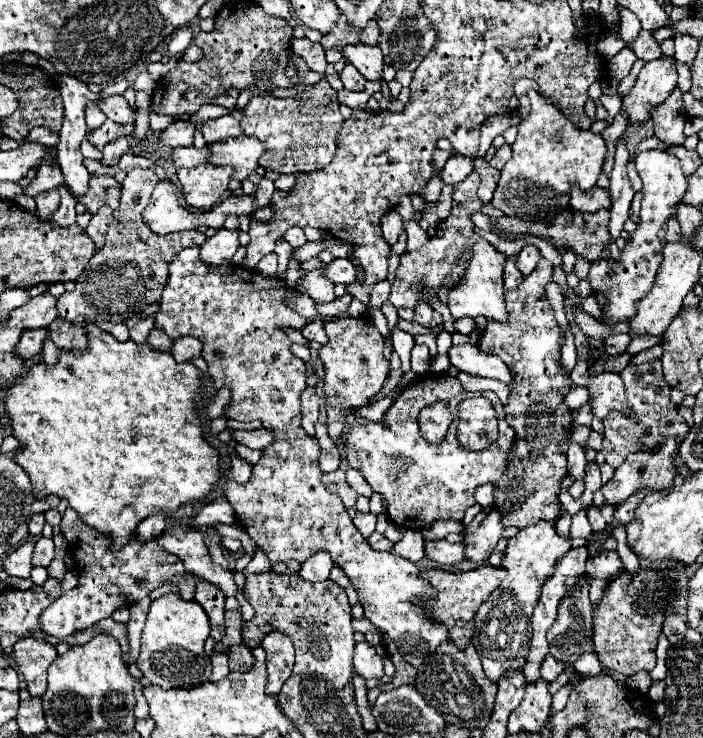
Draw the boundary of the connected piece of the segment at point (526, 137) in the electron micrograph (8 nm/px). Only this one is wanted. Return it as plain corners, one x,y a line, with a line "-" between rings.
527,90
531,112
519,124
517,140
513,142
513,158
501,170
497,190
491,204
505,216
517,216
521,220
547,220
567,208
569,188
579,184
581,190
595,186
601,166
605,162
605,142
591,130
581,130
561,110
547,104
547,100

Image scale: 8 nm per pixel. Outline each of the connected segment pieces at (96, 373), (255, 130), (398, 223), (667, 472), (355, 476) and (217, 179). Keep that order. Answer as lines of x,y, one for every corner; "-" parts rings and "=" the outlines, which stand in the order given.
89,322
87,326
89,326
87,328
89,342
87,342
85,350
59,350
59,360
55,366
47,366
45,362
37,362
35,366
31,366
27,376
21,378
19,382
15,382
7,390
7,394
3,398
3,406
11,420
13,436
19,440
19,452
13,456
13,460
27,472
31,486
33,486
33,494
37,498
47,498
49,494
67,498
69,506
79,514
79,518
85,524
111,536
111,540
113,540
111,548
121,550
129,542
131,532
137,528
137,524
143,518
157,514
159,510
165,514
171,514
185,502
205,498
211,492
211,488
217,484
219,458
217,458
217,450
205,438
201,438
201,422
199,422
197,408
195,408
195,396
199,394
199,388
201,388
201,378
199,378
201,372
191,362
175,362
173,356
169,356
167,352
151,350
149,344
135,344
133,340
119,342
115,336
101,330
97,324
=
323,78
295,98
253,96
243,110
241,130
245,136
253,136
263,144
265,154
259,158
259,164
265,170
279,174
299,174
321,170
331,162
341,124
343,118
339,112
337,92
=
391,210
389,214
385,214
383,220
381,220
381,228
383,228
383,238
385,238
385,242
387,242
387,244
395,244
399,232
403,230
403,220
401,220
399,212
397,212
397,210
=
667,440
667,442
661,444
661,448
657,448
655,452
629,454
629,456
625,458
625,462
615,470
615,476
601,488
601,492
603,492
603,496
605,496
605,504
619,506
619,504
625,502
629,496
637,494
637,492
643,490
643,488
649,488
649,490
669,490
669,488
673,486
673,478
675,478
671,460
673,460
673,456
677,454
677,450
679,450
677,440
=
353,468
347,470
347,484
349,484
357,494
361,494
361,496
371,498
371,494
373,494
373,490
369,488
369,484
365,484
361,472
357,472
357,470
353,470
=
213,164
179,168
177,178
185,202
197,210
205,210
219,204
225,192
229,190
229,180
233,174
231,170
233,168
229,166
213,166

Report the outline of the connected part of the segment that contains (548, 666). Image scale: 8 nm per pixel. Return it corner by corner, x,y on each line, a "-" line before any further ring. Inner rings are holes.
547,656
541,664
541,678
545,678
547,682
555,680
561,672
565,670
565,664
561,664
561,660
553,658
553,656

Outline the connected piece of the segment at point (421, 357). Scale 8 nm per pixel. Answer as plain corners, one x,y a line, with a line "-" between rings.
415,346
411,350
411,368
415,374
427,374
429,372
429,364
431,364
431,356
429,356
429,348
427,346

